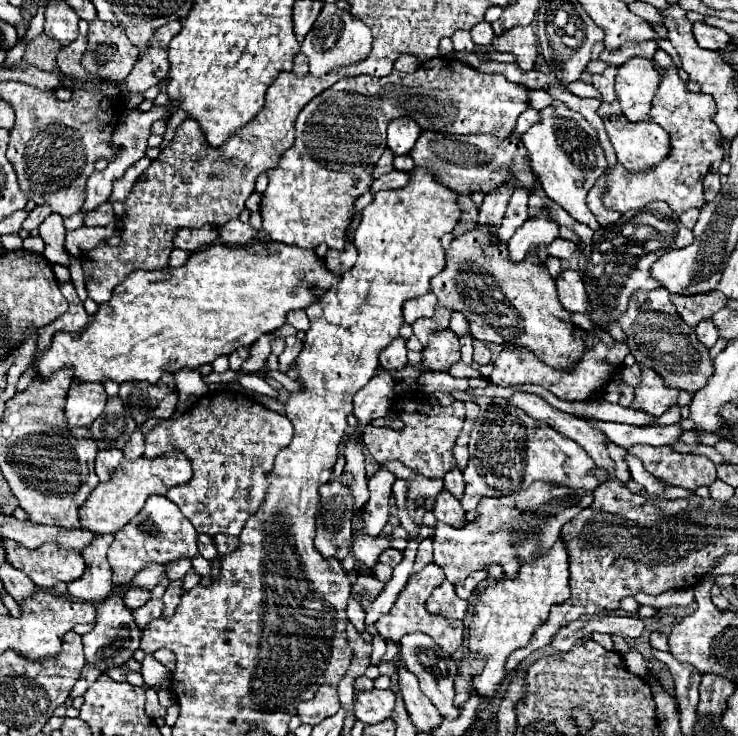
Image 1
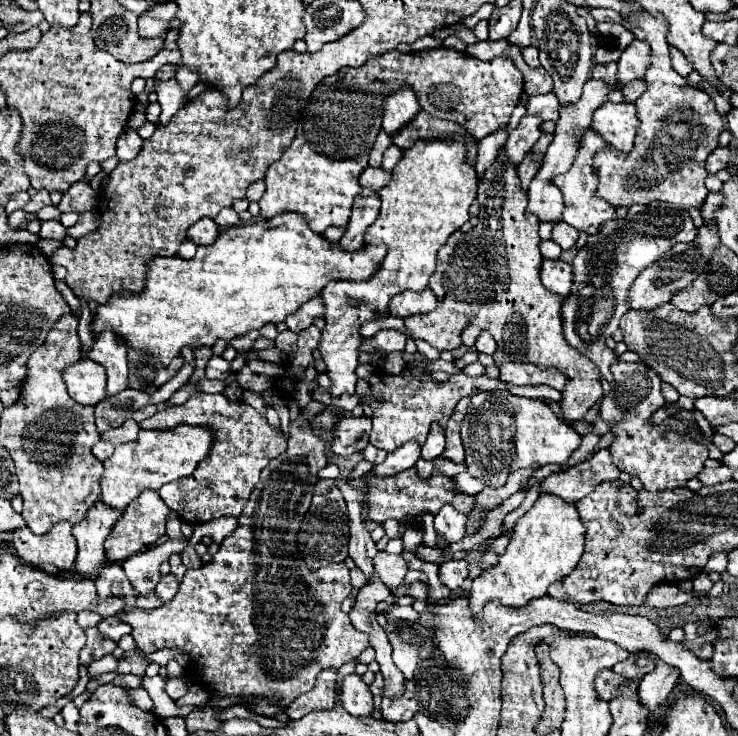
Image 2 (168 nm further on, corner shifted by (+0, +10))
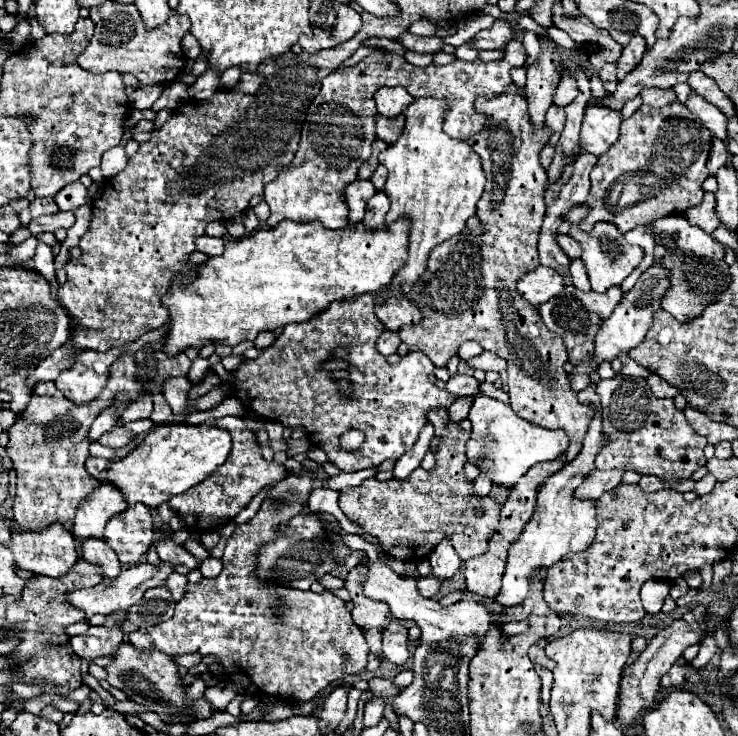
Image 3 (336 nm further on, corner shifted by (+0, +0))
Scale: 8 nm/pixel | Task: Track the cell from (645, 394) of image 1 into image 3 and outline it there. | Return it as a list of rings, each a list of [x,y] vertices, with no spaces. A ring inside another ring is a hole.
[[[617,374],[615,378],[601,380],[597,384],[597,394],[603,404],[603,438],[607,444],[595,458],[595,466],[599,470],[621,470],[621,472],[637,472],[639,476],[657,476],[663,482],[681,482],[693,476],[693,472],[707,464],[703,456],[703,448],[707,440],[699,436],[691,424],[687,424],[685,414],[679,412],[673,400],[659,400],[653,396],[649,384],[643,378],[629,378]]]

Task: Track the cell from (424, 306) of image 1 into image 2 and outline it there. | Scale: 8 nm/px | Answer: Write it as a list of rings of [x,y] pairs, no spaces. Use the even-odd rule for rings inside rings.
[[[425,288],[421,292],[407,290],[407,292],[391,298],[389,314],[397,316],[397,318],[407,318],[407,316],[415,316],[415,314],[433,312],[435,306],[437,306],[437,298],[429,288]]]

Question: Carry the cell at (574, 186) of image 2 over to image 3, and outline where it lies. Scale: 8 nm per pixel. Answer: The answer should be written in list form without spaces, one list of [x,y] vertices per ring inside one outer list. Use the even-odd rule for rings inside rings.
[[[575,204],[563,216],[563,222],[569,224],[569,236],[573,236],[581,244],[581,248],[583,248],[581,260],[587,266],[587,274],[589,274],[589,280],[591,280],[591,288],[597,290],[597,292],[605,292],[611,286],[619,286],[639,266],[639,262],[643,260],[643,248],[629,244],[623,238],[623,234],[619,234],[619,230],[613,224],[607,224],[607,222],[597,222],[591,232],[581,230],[579,224],[581,224],[581,220],[589,212],[591,212],[591,208],[587,204]]]

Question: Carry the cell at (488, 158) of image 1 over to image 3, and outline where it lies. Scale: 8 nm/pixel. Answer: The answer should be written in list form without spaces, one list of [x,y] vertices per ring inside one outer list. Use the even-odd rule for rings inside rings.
[[[377,116],[377,138],[385,140],[387,144],[393,144],[405,128],[405,116],[395,116],[395,118],[385,118]]]

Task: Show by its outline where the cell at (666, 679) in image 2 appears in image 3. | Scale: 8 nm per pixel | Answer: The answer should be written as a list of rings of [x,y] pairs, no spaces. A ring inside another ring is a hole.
[[[679,658],[679,660],[671,666],[671,670],[661,678],[661,690],[671,690],[671,688],[677,688],[679,684],[685,682],[685,680],[683,680],[683,664],[685,664],[685,660]]]

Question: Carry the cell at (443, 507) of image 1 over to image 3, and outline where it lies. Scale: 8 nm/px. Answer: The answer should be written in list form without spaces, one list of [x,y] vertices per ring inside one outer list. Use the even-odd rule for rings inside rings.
[[[441,540],[439,546],[429,554],[431,558],[431,574],[439,574],[443,580],[451,578],[455,570],[461,566],[461,558],[457,556],[453,544],[449,540]]]

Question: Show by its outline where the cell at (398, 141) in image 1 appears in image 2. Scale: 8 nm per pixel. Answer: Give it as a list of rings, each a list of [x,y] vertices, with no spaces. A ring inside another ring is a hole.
[[[399,88],[385,98],[383,106],[383,130],[387,134],[393,134],[401,130],[417,112],[419,112],[417,96],[411,88]]]

